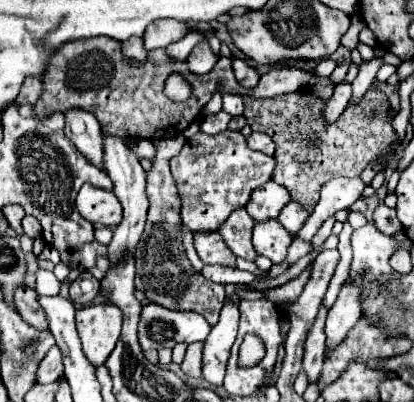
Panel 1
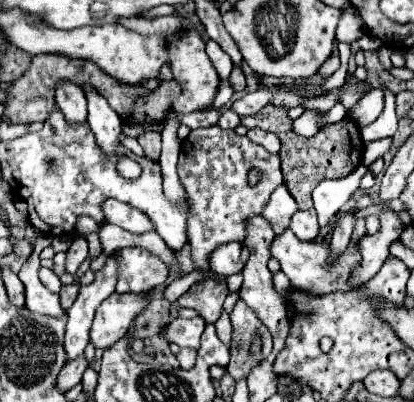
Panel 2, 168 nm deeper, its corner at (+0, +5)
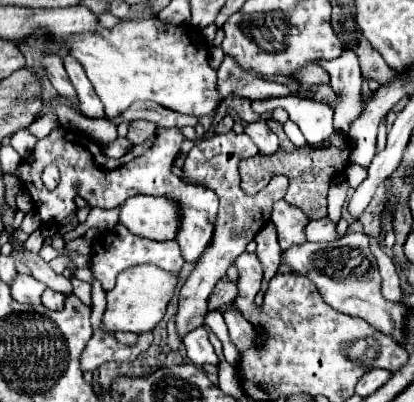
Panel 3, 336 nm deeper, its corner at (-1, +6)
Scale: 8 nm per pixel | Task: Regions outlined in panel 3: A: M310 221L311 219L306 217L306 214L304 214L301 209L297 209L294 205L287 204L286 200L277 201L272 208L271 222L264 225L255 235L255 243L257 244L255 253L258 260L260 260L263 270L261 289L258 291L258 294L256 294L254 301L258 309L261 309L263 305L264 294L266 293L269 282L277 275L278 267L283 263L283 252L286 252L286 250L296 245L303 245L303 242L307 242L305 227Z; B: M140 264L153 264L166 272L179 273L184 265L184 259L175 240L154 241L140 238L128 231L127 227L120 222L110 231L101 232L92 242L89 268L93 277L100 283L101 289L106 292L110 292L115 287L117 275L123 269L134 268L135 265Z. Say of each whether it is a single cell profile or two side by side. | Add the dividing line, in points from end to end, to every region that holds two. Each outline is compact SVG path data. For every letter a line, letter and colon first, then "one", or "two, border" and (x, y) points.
A: two, border (271, 221), (276, 229), (277, 241), (282, 252)
B: one

